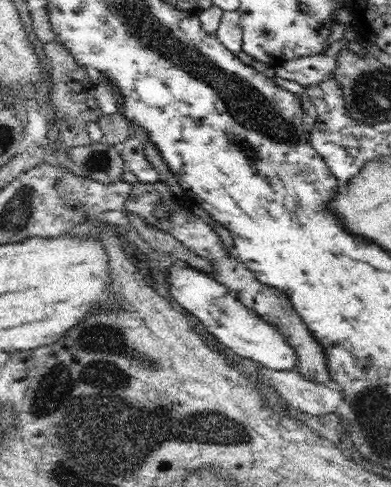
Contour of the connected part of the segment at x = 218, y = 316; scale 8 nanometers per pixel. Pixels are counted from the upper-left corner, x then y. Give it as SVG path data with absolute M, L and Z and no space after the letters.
M172 266L168 272L168 280L170 280L170 292L176 298L176 302L196 316L206 326L208 332L212 332L218 338L218 342L222 342L236 354L250 358L266 368L276 371L298 368L295 349L290 346L278 328L262 320L261 316L251 308L244 306L228 287L220 284L214 276L194 270L194 267Z

